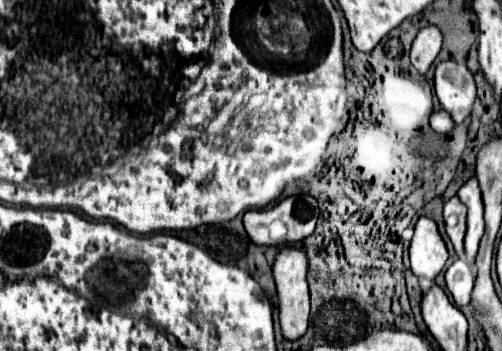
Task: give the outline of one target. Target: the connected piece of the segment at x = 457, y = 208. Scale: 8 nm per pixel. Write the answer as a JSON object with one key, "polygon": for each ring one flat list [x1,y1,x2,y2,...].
{"polygon":[[458,196,444,203,443,219,446,234,450,236,454,250,460,258,464,258,464,232,466,232,466,206,458,200]]}

